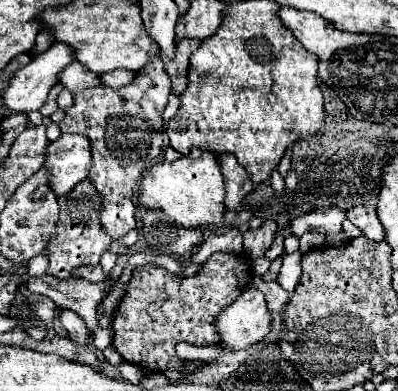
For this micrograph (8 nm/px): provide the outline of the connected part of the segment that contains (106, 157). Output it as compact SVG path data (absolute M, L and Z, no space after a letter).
M153 54L151 62L147 66L143 66L143 70L137 72L137 76L133 78L133 82L127 84L127 86L123 86L123 88L119 88L119 90L105 88L103 90L101 86L95 86L95 88L83 90L79 94L73 94L75 102L73 102L71 108L67 108L65 118L59 122L61 132L83 134L91 142L93 166L89 170L87 180L91 180L93 186L95 186L95 190L101 194L103 208L99 212L99 220L101 220L103 232L107 236L111 236L113 240L123 238L129 230L135 228L135 204L133 204L131 196L133 196L133 190L139 184L141 176L143 176L143 170L147 170L159 158L161 144L163 144L163 130L165 130L161 114L163 114L163 108L167 104L169 92L171 92L171 80L165 74L163 60L161 60L159 54Z

